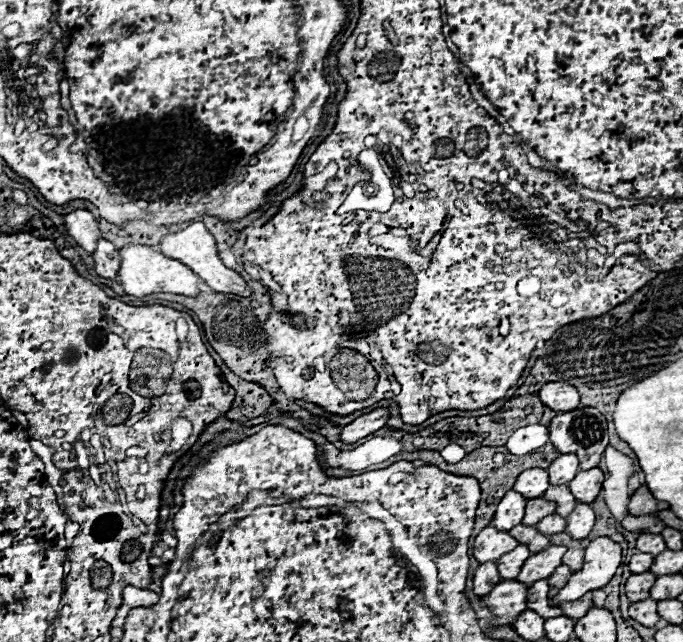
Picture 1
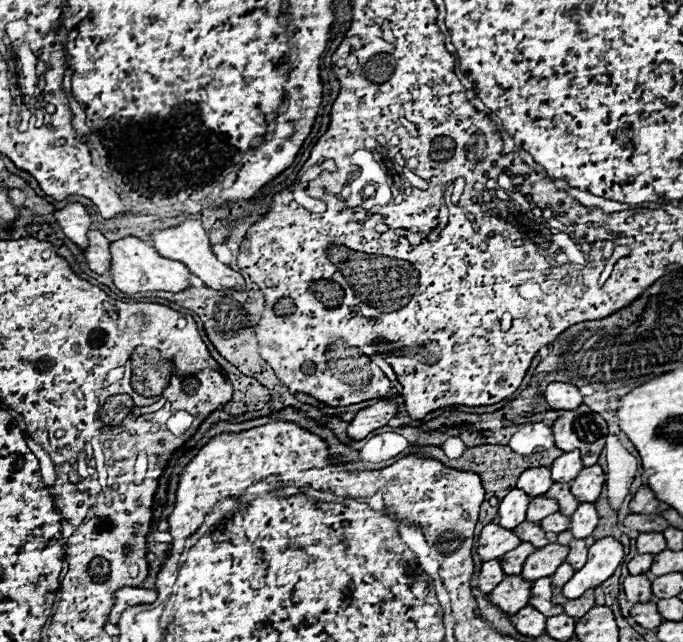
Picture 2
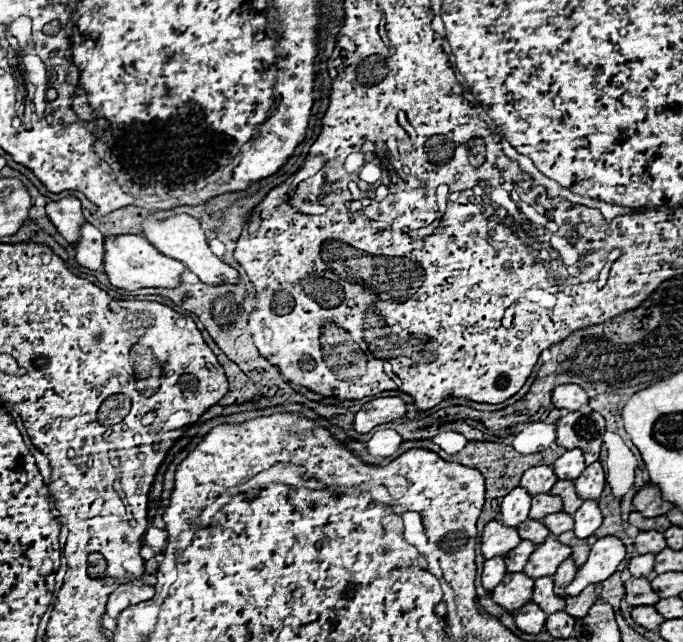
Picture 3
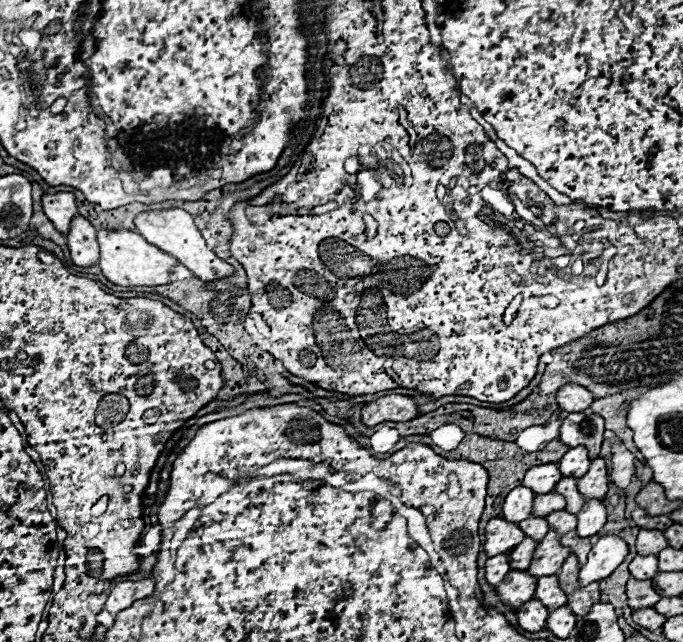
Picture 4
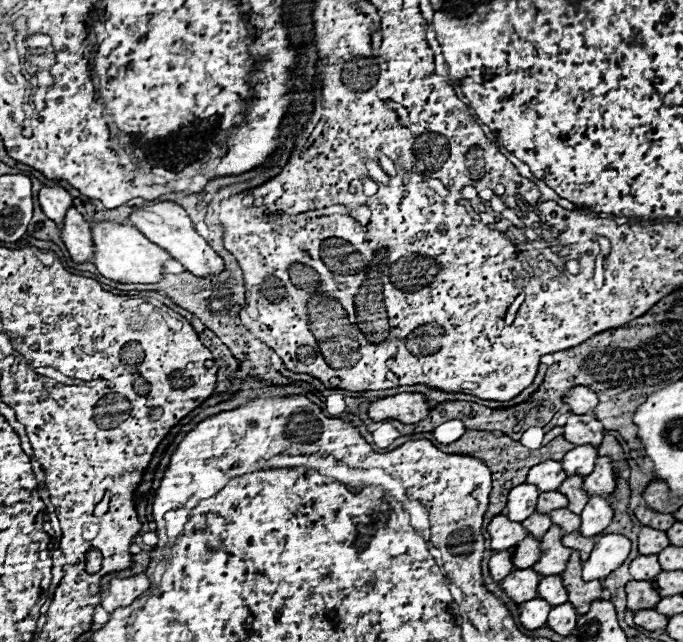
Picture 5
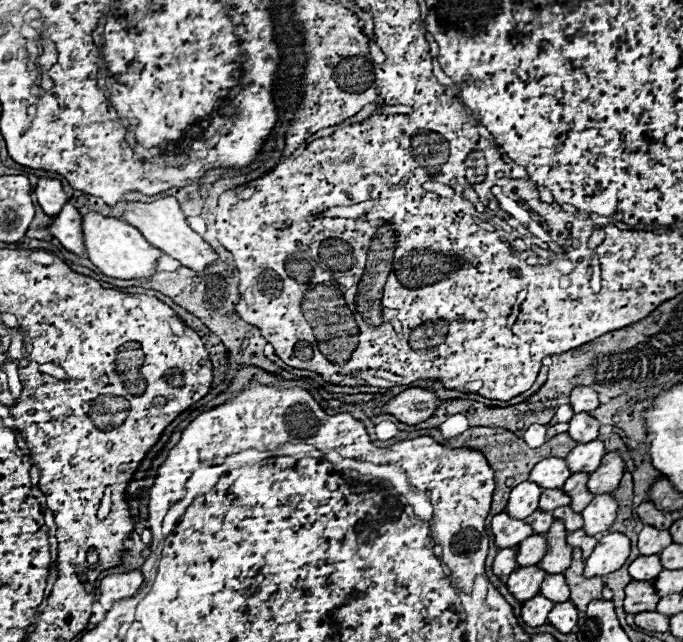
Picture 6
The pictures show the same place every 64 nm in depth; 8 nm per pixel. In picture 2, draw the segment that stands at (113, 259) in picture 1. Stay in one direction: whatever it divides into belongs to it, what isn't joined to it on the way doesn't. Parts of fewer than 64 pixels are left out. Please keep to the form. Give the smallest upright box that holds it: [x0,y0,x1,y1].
[84,230,110,274]

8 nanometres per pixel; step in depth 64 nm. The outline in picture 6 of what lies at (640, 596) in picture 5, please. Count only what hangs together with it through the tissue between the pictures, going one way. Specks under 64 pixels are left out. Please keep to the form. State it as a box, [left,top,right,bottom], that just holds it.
[624,582,660,614]

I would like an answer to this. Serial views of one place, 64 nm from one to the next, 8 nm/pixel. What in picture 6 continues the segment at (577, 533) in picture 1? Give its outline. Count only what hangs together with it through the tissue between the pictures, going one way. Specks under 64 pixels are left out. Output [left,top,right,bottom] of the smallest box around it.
[584,494,618,536]

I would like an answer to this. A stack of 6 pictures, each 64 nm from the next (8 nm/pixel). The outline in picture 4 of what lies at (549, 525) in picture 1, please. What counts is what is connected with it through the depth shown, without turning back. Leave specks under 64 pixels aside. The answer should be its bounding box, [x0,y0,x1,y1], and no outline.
[546,510,578,534]

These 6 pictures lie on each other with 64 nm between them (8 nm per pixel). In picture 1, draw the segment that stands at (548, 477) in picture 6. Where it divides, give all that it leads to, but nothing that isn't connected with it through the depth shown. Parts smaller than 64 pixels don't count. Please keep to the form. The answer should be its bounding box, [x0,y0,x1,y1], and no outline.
[514,468,550,498]

